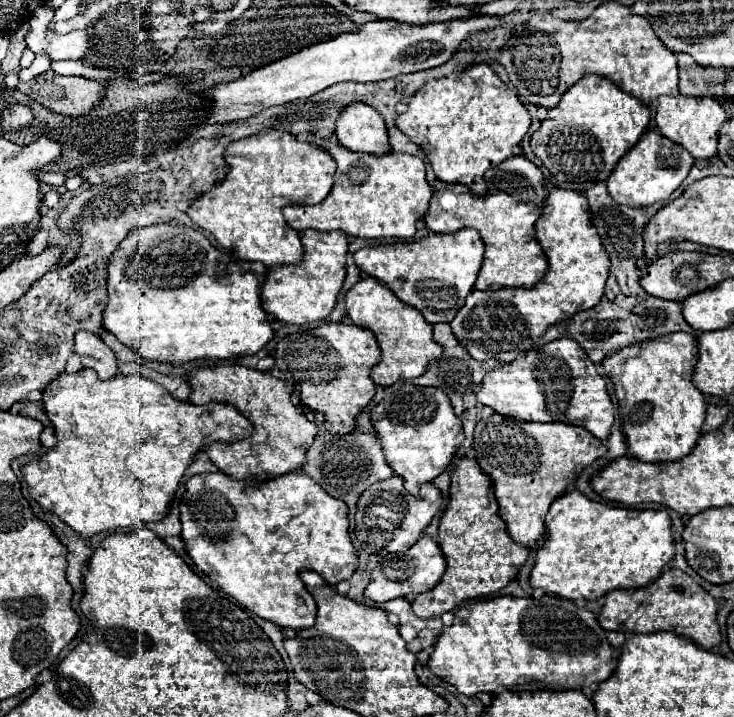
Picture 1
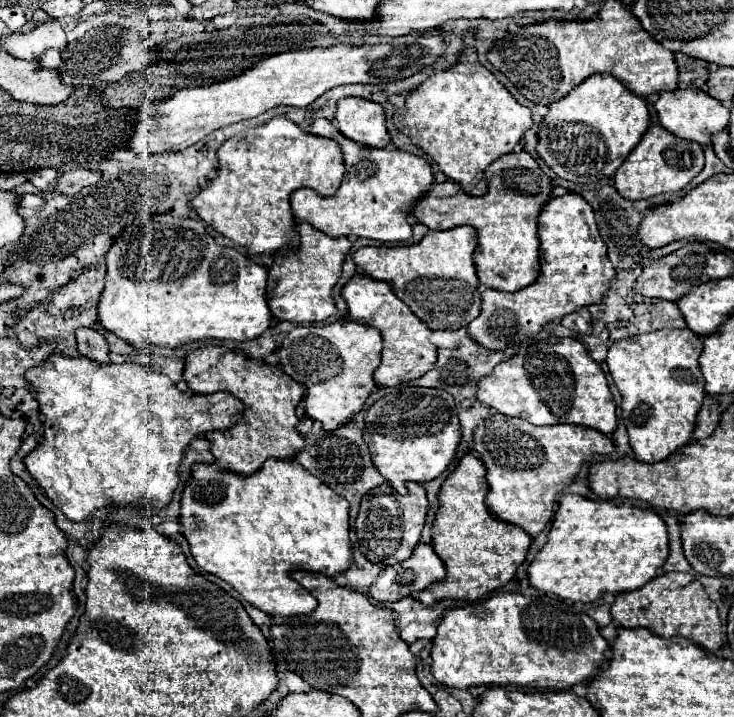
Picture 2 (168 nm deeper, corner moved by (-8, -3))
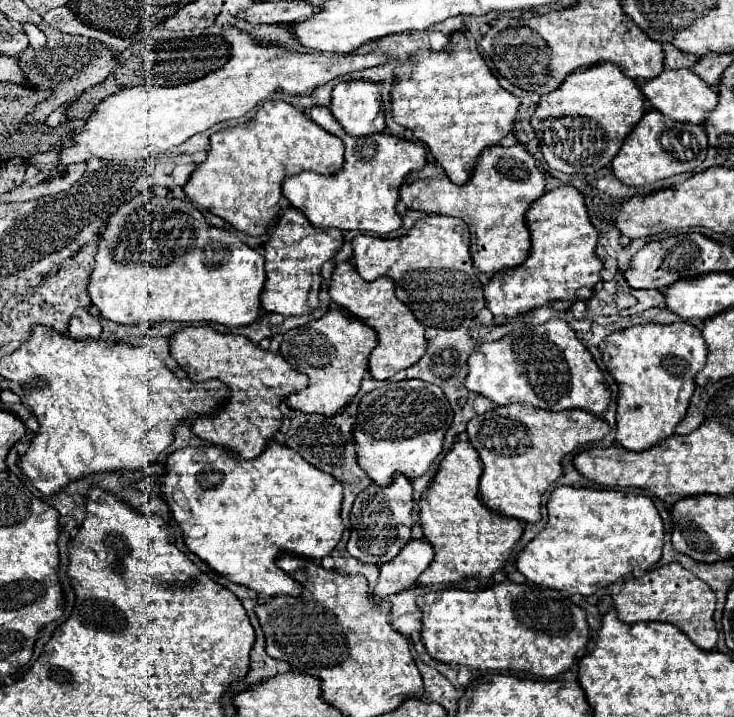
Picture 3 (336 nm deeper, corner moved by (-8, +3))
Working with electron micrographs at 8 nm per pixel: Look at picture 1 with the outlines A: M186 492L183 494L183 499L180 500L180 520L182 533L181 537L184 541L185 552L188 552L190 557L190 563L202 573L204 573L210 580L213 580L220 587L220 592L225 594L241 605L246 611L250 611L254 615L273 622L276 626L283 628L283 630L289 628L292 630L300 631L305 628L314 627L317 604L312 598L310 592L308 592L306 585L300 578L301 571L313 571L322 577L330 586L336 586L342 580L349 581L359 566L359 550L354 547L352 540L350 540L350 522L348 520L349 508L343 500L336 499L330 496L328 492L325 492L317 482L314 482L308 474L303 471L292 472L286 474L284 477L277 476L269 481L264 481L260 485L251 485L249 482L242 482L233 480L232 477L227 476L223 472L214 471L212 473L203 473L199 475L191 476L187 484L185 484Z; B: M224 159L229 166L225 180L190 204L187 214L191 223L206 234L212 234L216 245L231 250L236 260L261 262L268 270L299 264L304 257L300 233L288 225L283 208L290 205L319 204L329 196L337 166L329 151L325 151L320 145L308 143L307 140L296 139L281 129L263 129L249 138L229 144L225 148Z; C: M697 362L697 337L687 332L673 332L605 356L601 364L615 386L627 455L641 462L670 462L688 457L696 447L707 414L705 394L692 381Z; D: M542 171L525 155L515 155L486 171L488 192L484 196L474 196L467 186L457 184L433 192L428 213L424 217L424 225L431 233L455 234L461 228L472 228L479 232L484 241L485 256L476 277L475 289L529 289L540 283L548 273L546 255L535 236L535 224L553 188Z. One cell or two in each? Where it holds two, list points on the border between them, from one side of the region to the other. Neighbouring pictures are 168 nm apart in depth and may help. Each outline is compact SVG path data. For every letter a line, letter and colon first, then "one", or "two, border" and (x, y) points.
A: one
B: one
C: one
D: one

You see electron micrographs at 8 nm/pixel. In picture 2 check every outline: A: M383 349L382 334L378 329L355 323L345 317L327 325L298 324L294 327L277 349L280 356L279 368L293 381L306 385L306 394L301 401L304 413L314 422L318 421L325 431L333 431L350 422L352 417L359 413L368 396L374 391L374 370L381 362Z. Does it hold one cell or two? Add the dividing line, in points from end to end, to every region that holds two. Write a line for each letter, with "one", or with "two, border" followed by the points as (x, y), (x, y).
A: one

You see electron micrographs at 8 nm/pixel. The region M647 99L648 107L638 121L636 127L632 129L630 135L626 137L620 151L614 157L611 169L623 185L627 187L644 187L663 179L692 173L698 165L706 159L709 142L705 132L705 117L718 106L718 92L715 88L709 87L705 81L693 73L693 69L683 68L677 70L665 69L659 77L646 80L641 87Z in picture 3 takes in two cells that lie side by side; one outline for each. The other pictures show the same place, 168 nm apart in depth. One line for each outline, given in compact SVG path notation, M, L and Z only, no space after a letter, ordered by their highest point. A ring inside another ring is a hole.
M683 68L677 70L665 69L659 77L646 80L641 87L647 99L648 105L660 111L672 121L693 123L694 125L705 126L705 117L718 106L718 92L715 88L709 87L705 81L693 73L693 69Z
M648 106L614 157L611 169L623 185L644 187L675 175L692 173L706 159L708 148L707 133L703 126L672 121L672 118Z

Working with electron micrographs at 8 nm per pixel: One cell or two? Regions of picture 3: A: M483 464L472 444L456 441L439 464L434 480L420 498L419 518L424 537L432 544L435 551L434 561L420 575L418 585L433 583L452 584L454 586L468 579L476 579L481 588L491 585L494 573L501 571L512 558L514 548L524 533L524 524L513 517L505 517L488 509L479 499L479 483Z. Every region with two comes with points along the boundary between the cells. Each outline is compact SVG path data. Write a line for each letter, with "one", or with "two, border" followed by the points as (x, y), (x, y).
A: one

